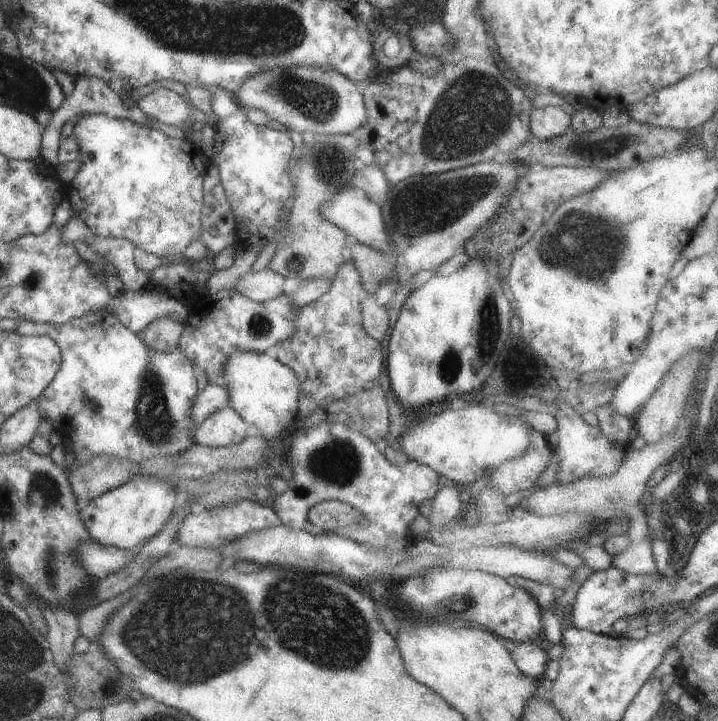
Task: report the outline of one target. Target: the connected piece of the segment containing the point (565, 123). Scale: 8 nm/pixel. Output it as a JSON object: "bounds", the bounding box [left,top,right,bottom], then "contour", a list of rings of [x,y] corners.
{"bounds":[528,106,570,140],"contour":[[[545,106],[544,108],[531,107],[528,127],[530,136],[537,140],[551,140],[567,132],[570,125],[570,116],[561,108]]]}

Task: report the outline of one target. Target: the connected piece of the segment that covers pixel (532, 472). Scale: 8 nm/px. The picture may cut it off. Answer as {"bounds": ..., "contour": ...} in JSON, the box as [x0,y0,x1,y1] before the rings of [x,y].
{"bounds":[487,430,551,496],"contour":[[[531,430],[531,442],[523,454],[511,458],[497,466],[490,474],[487,486],[499,490],[503,496],[533,487],[533,482],[547,466],[551,458],[551,448],[547,435]]]}

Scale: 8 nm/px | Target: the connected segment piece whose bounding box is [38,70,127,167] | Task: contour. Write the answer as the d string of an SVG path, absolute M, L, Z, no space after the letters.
M51 70L51 73L55 80L57 80L64 97L63 102L59 104L59 108L47 120L45 128L42 128L38 157L41 158L41 162L44 165L55 167L57 164L56 154L59 138L61 138L61 135L69 136L72 134L73 126L77 119L83 116L82 114L99 113L110 117L117 117L118 119L125 119L127 118L127 106L123 104L123 100L101 78L87 76L77 76L74 78L69 76L69 74L65 74L65 72L59 72L59 70Z

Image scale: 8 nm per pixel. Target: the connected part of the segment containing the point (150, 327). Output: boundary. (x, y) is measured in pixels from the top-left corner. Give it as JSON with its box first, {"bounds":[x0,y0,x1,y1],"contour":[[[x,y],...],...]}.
{"bounds":[137,315,184,351],"contour":[[[165,315],[152,320],[137,334],[139,340],[149,348],[160,351],[173,350],[184,327],[184,324],[179,324],[177,320],[167,318]]]}

